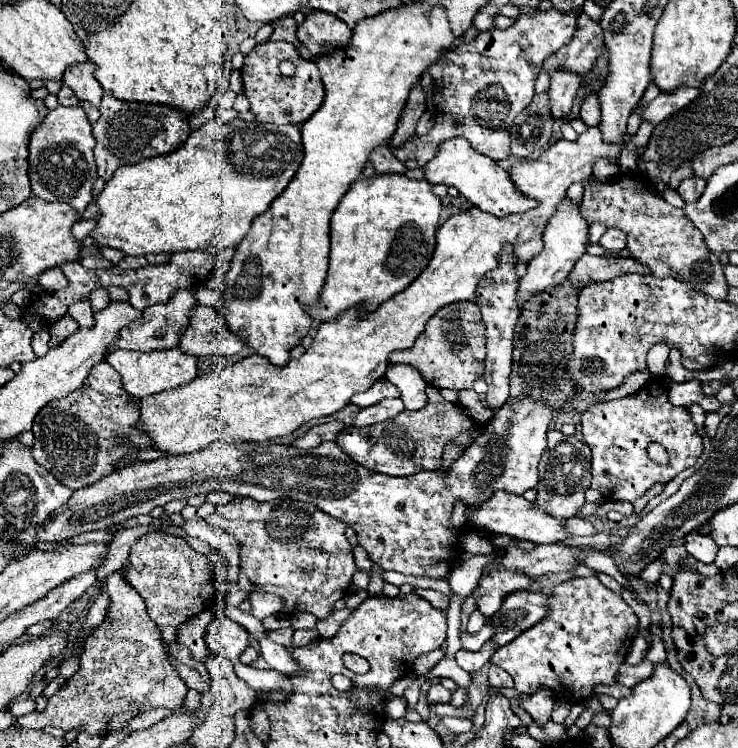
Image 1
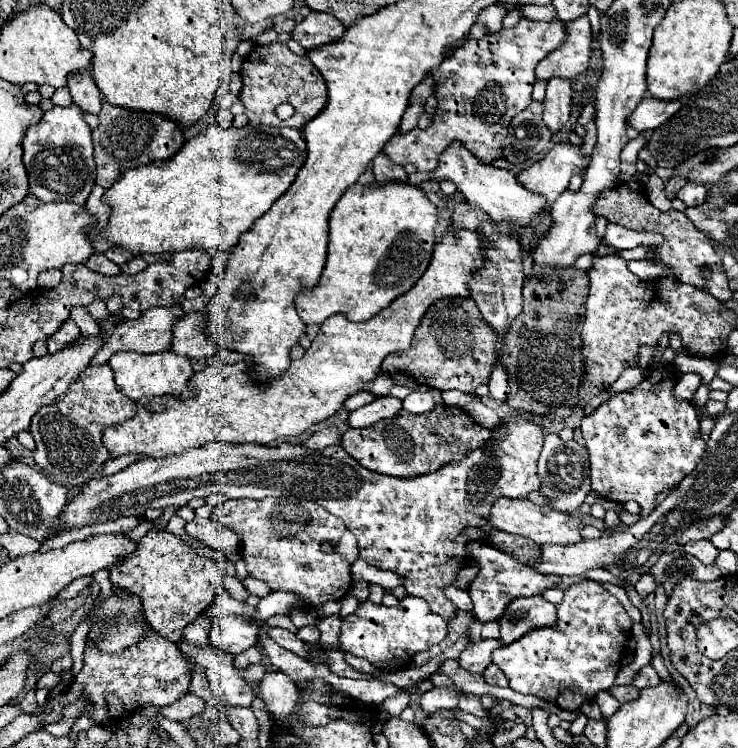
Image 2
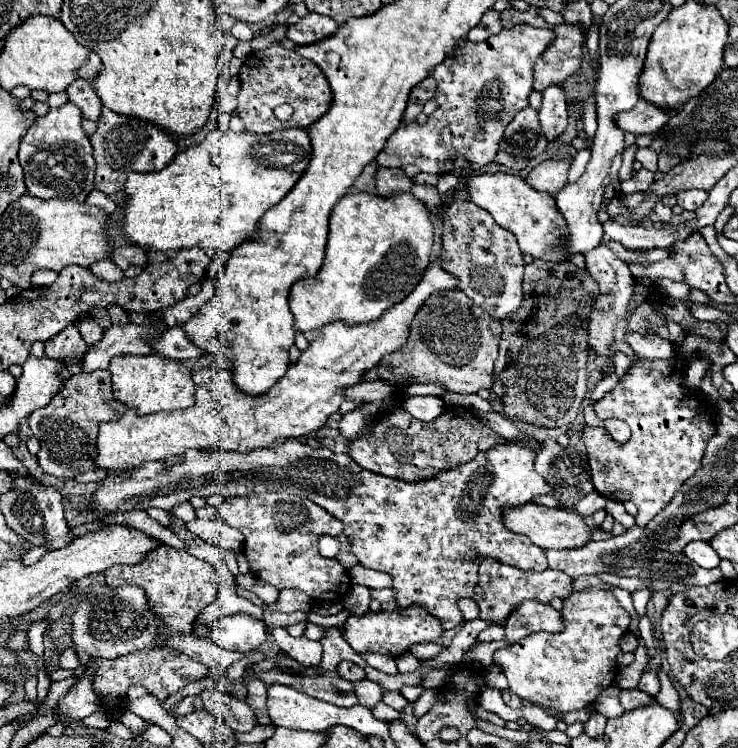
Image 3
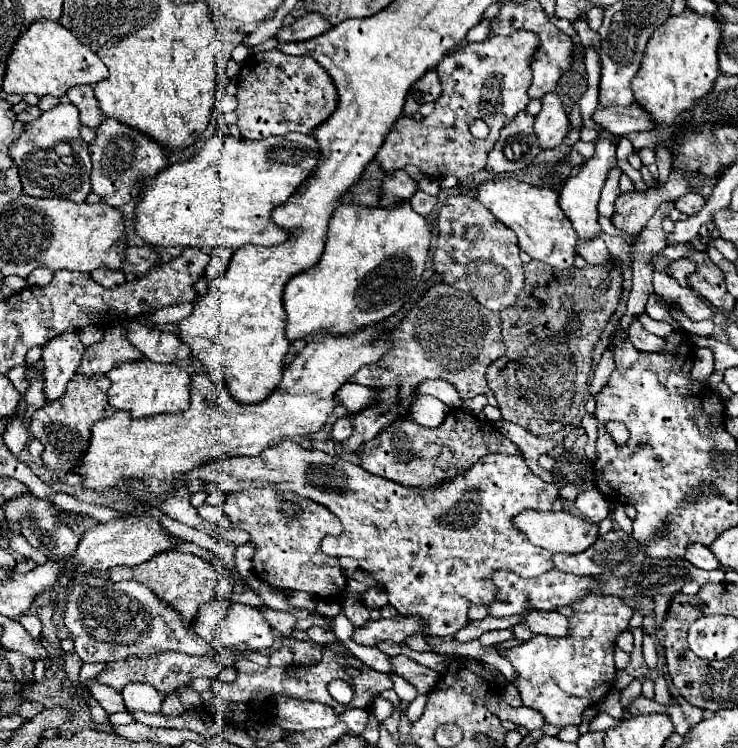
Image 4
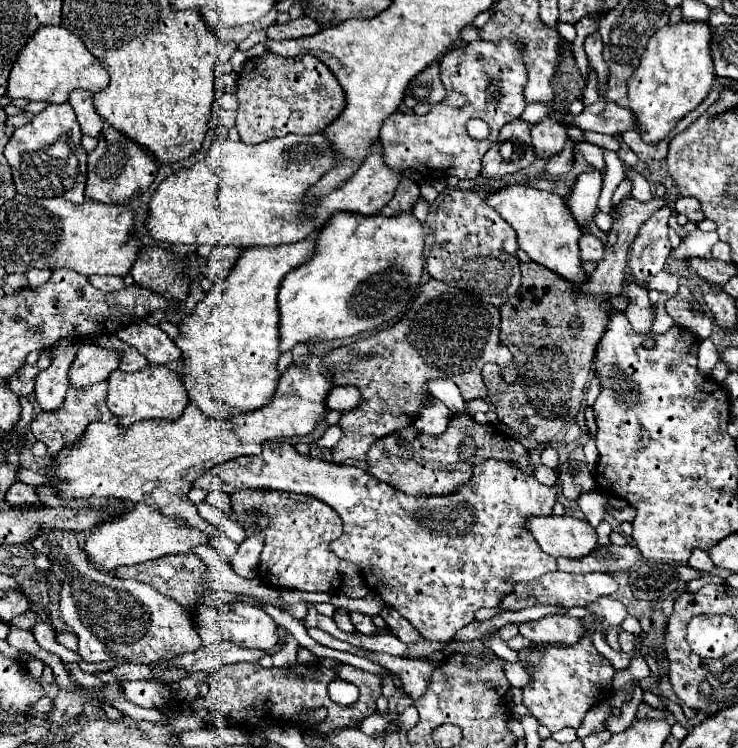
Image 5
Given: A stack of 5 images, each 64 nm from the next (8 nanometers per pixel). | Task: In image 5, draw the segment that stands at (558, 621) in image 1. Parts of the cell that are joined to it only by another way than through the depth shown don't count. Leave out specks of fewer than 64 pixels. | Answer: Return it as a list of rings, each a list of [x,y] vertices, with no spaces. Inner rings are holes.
[[[604,596],[604,600],[596,600],[596,604],[590,604],[588,606],[594,614],[602,616],[604,618],[604,630],[610,628],[610,626],[620,626],[622,620],[628,616],[626,612],[626,606],[618,600],[612,600],[608,596]],[[584,618],[588,624],[586,636],[574,644],[572,648],[560,648],[552,644],[542,644],[538,650],[520,652],[520,664],[532,674],[532,686],[522,690],[524,704],[532,710],[532,716],[546,726],[550,732],[558,732],[562,728],[578,728],[586,716],[586,712],[606,700],[612,692],[612,664],[600,656],[592,644],[594,634],[594,618]]]

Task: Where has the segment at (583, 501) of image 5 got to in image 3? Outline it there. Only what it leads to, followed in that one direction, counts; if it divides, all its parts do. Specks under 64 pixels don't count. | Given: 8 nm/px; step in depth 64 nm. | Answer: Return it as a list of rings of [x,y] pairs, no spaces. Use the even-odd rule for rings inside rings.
[[[590,492],[586,494],[576,506],[574,510],[582,516],[592,516],[596,510],[604,510],[606,508],[606,498],[602,498],[598,492]]]

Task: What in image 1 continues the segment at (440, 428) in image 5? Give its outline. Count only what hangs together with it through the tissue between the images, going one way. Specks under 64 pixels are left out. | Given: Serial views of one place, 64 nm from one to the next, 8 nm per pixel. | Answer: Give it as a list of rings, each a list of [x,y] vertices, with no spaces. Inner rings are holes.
[[[394,364],[388,366],[386,378],[402,392],[402,402],[406,406],[406,410],[422,410],[428,402],[426,398],[426,382],[420,376],[420,372],[416,372],[416,368],[406,366],[406,364]]]

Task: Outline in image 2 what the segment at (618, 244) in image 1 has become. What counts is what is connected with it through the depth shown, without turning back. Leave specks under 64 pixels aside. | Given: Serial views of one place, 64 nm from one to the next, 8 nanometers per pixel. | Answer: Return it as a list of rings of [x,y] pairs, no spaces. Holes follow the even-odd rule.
[[[610,222],[606,226],[606,234],[604,234],[604,242],[610,244],[612,248],[618,250],[630,250],[636,246],[652,246],[652,244],[662,244],[664,236],[660,236],[658,232],[638,232],[638,230],[630,230],[624,228],[620,224]]]

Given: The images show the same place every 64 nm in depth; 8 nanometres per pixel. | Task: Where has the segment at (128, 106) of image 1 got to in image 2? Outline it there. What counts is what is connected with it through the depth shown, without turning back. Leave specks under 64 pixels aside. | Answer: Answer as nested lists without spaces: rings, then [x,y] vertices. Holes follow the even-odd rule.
[[[102,102],[98,118],[100,126],[92,132],[92,142],[94,142],[94,160],[98,166],[96,184],[102,186],[104,190],[108,190],[122,176],[122,172],[130,168],[148,166],[152,162],[168,160],[184,144],[182,128],[164,116],[156,116],[150,112],[128,112],[124,108],[112,108],[112,104]]]

